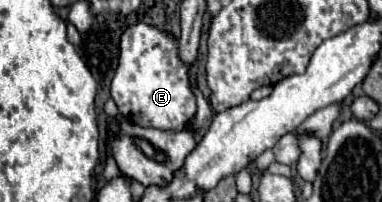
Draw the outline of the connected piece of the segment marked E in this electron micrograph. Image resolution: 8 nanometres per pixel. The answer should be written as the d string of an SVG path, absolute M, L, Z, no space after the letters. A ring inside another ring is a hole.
M137 23L121 35L119 67L111 83L111 97L121 113L131 115L131 121L141 127L183 131L195 115L195 95L189 89L189 67L177 57L177 41L159 29Z

